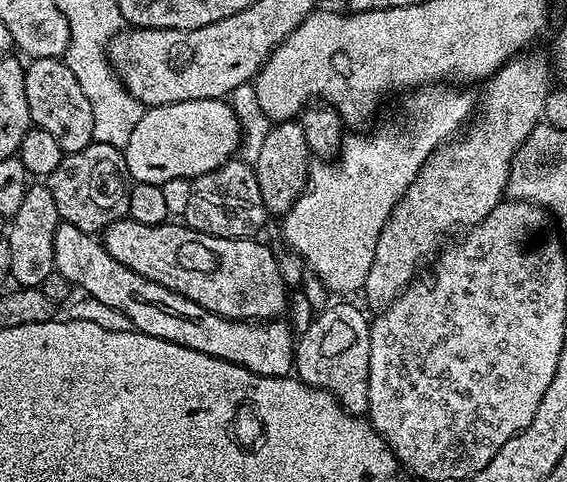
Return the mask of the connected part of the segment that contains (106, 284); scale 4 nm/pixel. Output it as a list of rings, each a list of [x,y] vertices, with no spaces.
[[[62,221],[55,229],[56,274],[62,275],[69,283],[74,283],[79,292],[103,301],[114,309],[119,309],[129,317],[134,328],[151,337],[207,353],[216,359],[231,361],[267,377],[288,376],[295,367],[295,331],[285,321],[242,321],[219,317],[203,305],[195,305],[187,297],[119,265],[111,253],[107,253],[104,242],[96,234],[71,229]]]

